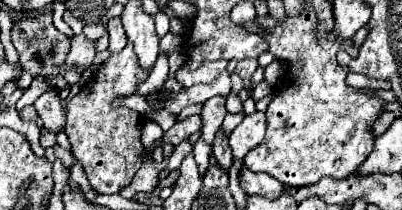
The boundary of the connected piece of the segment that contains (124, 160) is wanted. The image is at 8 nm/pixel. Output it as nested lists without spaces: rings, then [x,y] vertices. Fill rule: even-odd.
[[[128,42],[122,52],[110,54],[110,58],[86,82],[86,86],[82,86],[80,92],[74,94],[66,104],[66,134],[72,144],[72,154],[82,164],[90,186],[98,194],[118,194],[122,188],[130,186],[136,170],[142,166],[140,150],[144,148],[140,142],[140,134],[146,120],[130,108],[114,108],[112,102],[116,98],[136,94],[138,84],[142,84],[148,74],[150,70],[144,70],[138,64],[132,42]],[[86,108],[90,112],[86,112]]]

